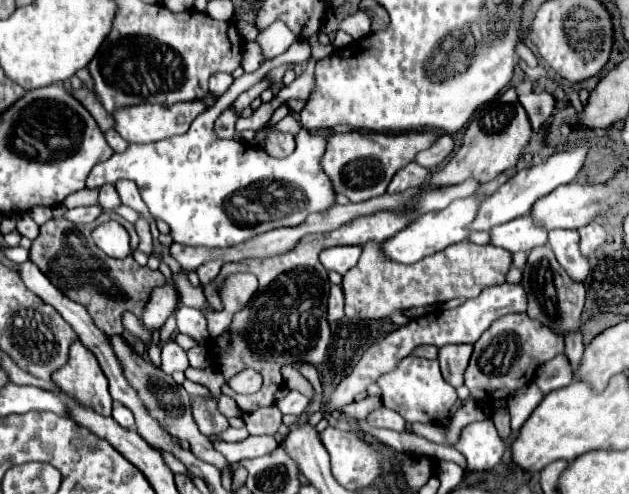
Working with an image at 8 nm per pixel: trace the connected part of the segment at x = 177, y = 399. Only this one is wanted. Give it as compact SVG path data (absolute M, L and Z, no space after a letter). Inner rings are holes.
M116 335L116 337L110 337L110 341L112 341L112 347L114 347L116 357L120 359L120 363L122 363L122 367L124 367L124 375L128 377L128 381L132 381L132 387L138 391L140 399L144 401L144 405L148 407L148 411L152 413L152 417L156 417L156 419L160 421L160 425L164 425L164 429L166 429L172 437L176 437L176 439L180 439L180 441L188 441L192 453L194 453L198 459L202 459L202 461L206 461L206 463L212 463L212 465L216 465L218 469L228 467L226 459L212 447L210 439L198 431L198 427L196 427L196 423L194 423L194 419L192 419L190 395L184 391L184 387L176 385L170 375L162 373L162 369L154 367L146 357L138 357L138 355L126 345L126 341L124 341L122 337Z

